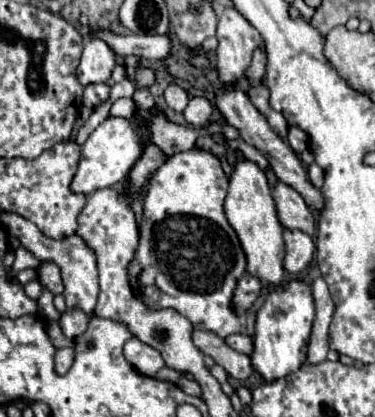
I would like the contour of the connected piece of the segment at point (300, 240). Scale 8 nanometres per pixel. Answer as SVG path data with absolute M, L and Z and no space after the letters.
M285 230L283 238L285 238L285 248L287 248L285 270L289 274L305 272L313 260L313 252L315 252L315 244L313 244L311 236L307 236L301 230Z

